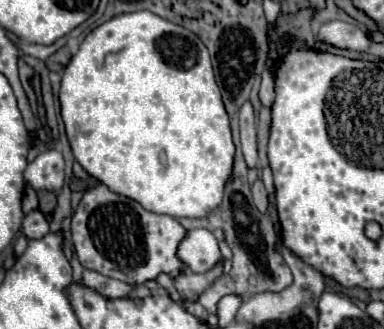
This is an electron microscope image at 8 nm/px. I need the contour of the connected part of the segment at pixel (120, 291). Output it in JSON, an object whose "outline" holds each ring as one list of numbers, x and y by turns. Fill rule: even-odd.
{"outline":[[84,271,82,275,82,281,86,287,92,287,96,289,100,295,108,297,108,299,118,299,118,297,128,297,130,291,134,289,134,285,130,283,124,283,124,281,118,281,118,279,110,279,106,275,100,275,96,271]]}

